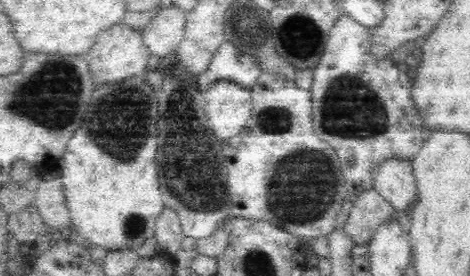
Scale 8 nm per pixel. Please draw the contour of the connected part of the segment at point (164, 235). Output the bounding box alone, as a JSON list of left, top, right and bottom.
[155,208,184,255]

